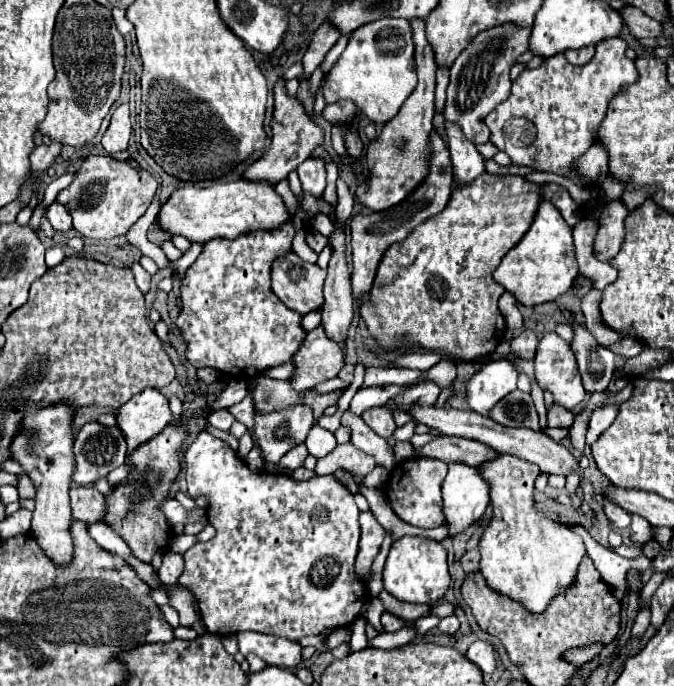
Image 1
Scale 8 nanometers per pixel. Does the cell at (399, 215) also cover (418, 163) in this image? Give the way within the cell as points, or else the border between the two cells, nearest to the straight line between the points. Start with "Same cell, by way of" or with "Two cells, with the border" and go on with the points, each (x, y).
Two cells, with the border (373, 212), (383, 212), (402, 203), (413, 191), (416, 191), (421, 186), (426, 176), (429, 176), (433, 154), (430, 138), (434, 130)

